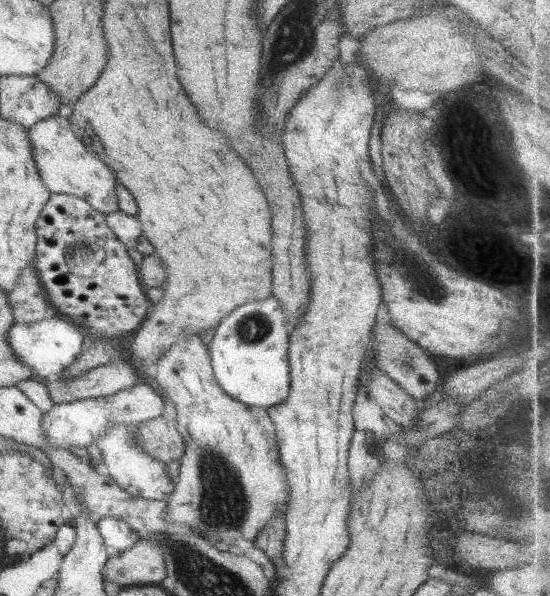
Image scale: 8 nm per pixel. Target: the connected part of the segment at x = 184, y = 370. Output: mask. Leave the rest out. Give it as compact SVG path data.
M198 333L185 334L181 339L178 339L156 362L155 367L152 370L156 379L156 384L159 386L158 391L163 394L166 393L166 397L170 399L168 401L170 408L170 415L173 415L176 422L176 429L178 433L182 435L186 450L184 456L180 458L180 474L179 481L174 485L174 490L171 492L169 499L167 500L167 513L169 521L176 523L177 525L188 525L188 528L192 528L194 532L200 532L212 546L215 546L217 542L221 541L226 545L235 546L236 540L246 540L248 542L255 542L260 534L260 530L265 529L265 524L269 523L269 520L274 515L284 516L287 509L287 502L289 499L289 488L286 478L286 470L282 463L280 463L280 452L278 451L278 443L276 436L276 428L272 423L270 417L268 417L267 410L264 408L258 408L256 406L246 406L242 402L238 402L228 396L227 393L220 388L216 378L214 377L213 366L210 360L210 351L202 337Z

